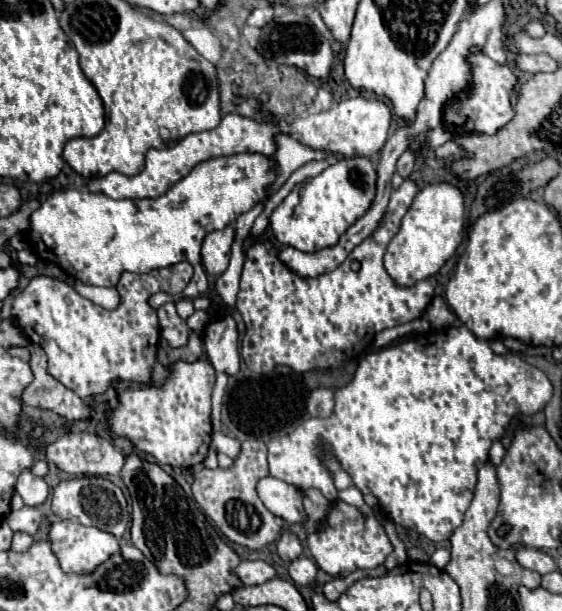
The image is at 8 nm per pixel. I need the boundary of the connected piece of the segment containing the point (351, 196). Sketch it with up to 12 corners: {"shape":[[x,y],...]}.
{"shape":[[340,158],[270,216],[282,246],[316,252],[368,212],[370,158]]}

